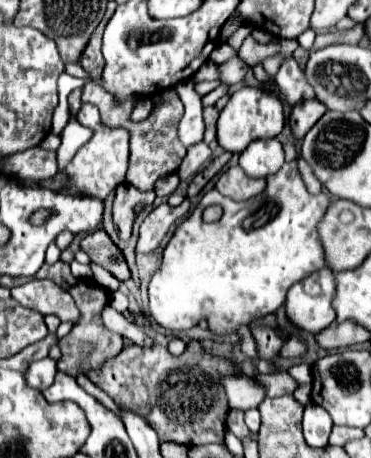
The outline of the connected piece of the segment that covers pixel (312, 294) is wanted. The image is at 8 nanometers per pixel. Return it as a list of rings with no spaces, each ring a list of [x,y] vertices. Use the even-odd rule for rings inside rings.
[[[325,266],[291,286],[285,310],[295,326],[299,326],[305,332],[317,334],[335,320],[335,310],[331,304],[333,298],[335,272],[329,266]]]

